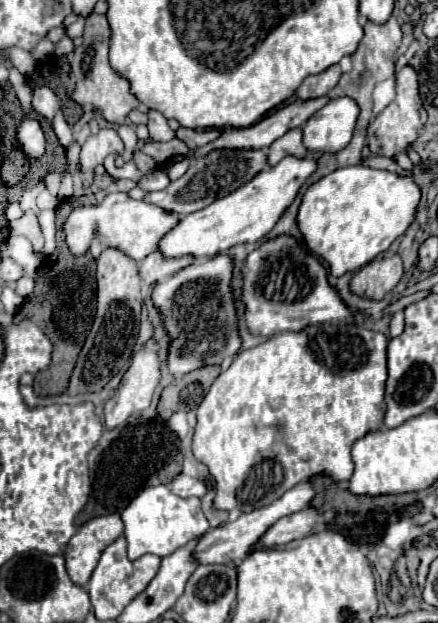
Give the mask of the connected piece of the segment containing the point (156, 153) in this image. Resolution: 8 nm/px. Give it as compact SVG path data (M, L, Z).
M174 138L170 142L146 142L144 146L140 146L140 152L154 158L158 168L164 168L170 162L170 158L174 158L178 154L186 154L186 150L188 150L188 146L184 142L180 142L178 138Z

